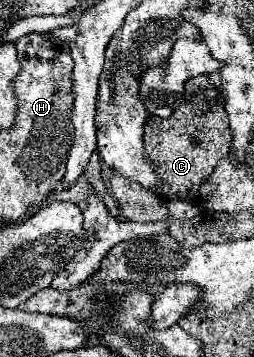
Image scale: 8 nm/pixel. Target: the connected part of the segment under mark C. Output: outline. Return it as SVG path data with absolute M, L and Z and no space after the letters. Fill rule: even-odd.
M207 75L195 77L187 81L185 91L195 91L195 95L189 95L187 103L175 109L175 113L169 119L155 119L149 117L145 123L145 155L151 163L155 163L161 187L157 185L153 191L157 197L171 201L171 199L189 199L189 201L201 201L199 187L209 179L209 175L215 171L217 163L227 157L227 145L231 143L231 133L228 128L227 113L221 105L209 107L209 101L215 101L215 85ZM199 113L205 113L201 117Z

